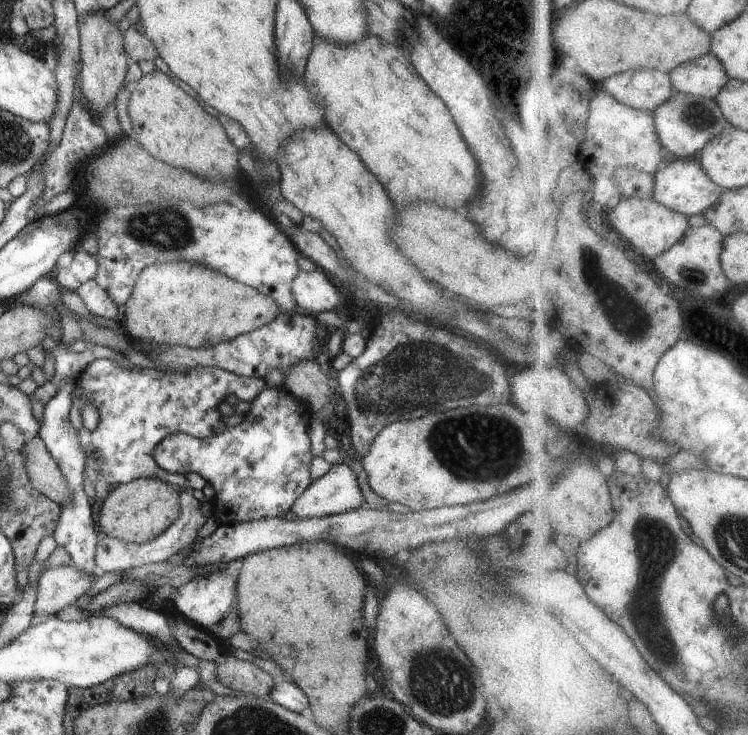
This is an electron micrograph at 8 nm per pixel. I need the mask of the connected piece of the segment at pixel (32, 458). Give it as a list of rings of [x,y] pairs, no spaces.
[[[39,436],[32,437],[30,442],[24,444],[24,456],[32,486],[56,504],[66,504],[66,500],[70,498],[68,480]]]

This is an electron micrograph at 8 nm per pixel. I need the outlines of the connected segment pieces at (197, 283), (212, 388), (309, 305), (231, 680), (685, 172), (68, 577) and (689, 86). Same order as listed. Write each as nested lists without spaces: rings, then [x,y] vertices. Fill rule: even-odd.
[[[186,262],[144,268],[125,307],[120,324],[131,343],[184,344],[186,348],[204,348],[232,340],[270,324],[281,312],[276,300],[259,290],[252,290],[210,268]]]
[[[99,358],[93,360],[86,366],[85,370],[80,375],[81,384],[96,384],[96,364],[100,364],[100,368],[106,368],[104,372],[104,394],[106,398],[102,400],[100,406],[99,422],[93,431],[88,430],[82,424],[81,416],[78,414],[69,413],[70,424],[72,428],[78,432],[78,444],[84,450],[84,454],[94,454],[98,472],[104,476],[104,480],[112,487],[121,484],[128,484],[133,480],[140,479],[154,479],[162,480],[166,484],[171,484],[177,487],[180,491],[188,489],[202,489],[207,482],[195,472],[187,472],[184,474],[170,473],[154,460],[154,448],[166,438],[166,436],[176,433],[184,433],[198,439],[210,438],[210,436],[218,436],[221,432],[226,430],[226,425],[219,413],[218,406],[225,402],[226,397],[234,394],[240,399],[251,400],[256,398],[264,388],[266,388],[266,381],[264,379],[253,379],[236,376],[236,374],[214,367],[196,367],[186,370],[186,373],[168,372],[163,370],[140,370],[140,368],[148,368],[142,366],[131,365],[130,367],[122,367],[119,363],[107,359]],[[108,368],[120,368],[120,374],[116,374],[114,370]],[[122,372],[138,372],[138,376],[122,376]]]
[[[320,269],[313,272],[300,271],[292,280],[292,294],[301,310],[310,315],[334,310],[336,304],[342,300],[332,279]]]
[[[229,653],[217,663],[216,676],[224,686],[259,699],[270,698],[270,690],[276,682],[252,661],[240,660]]]
[[[699,158],[678,159],[670,164],[665,164],[656,176],[657,188],[654,200],[688,216],[704,215],[712,207],[720,204],[720,200],[727,191],[727,188],[722,188],[715,180],[712,180]]]
[[[64,564],[46,570],[38,580],[38,592],[34,604],[36,620],[46,620],[66,606],[71,606],[90,590],[101,574],[88,576],[86,572],[80,572],[74,564]]]
[[[713,53],[681,64],[671,75],[677,92],[711,99],[716,99],[731,82],[724,61]]]

